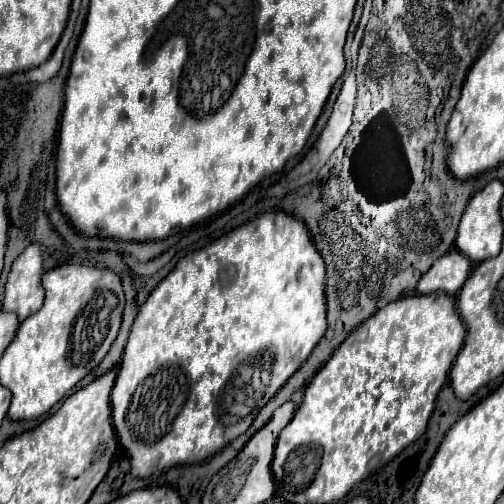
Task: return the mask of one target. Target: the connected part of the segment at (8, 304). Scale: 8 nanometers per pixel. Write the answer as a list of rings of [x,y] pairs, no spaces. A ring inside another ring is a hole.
[[[28,245],[12,263],[6,279],[2,311],[16,313],[20,321],[34,315],[44,301],[44,289],[40,285],[42,277],[42,253],[40,245]]]

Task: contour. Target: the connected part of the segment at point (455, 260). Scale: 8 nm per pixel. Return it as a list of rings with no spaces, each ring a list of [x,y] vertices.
[[[450,251],[434,261],[434,265],[420,277],[416,291],[418,293],[434,293],[444,291],[448,295],[456,295],[470,273],[470,261],[460,251]]]

